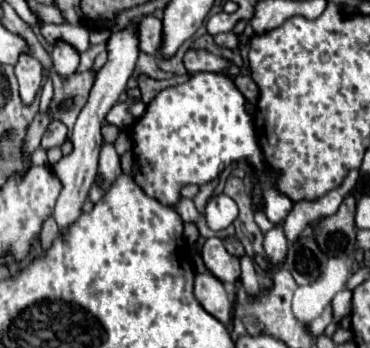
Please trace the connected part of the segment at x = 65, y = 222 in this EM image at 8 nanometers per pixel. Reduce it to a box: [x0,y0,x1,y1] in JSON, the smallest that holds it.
[54,26,138,230]

